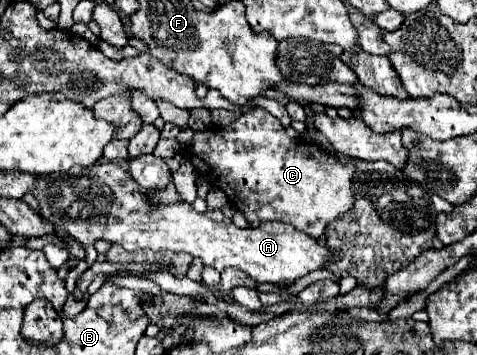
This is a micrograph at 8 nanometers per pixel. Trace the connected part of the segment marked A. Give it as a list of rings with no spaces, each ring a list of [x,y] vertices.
[[[100,162],[88,168],[74,166],[64,174],[40,176],[32,194],[42,206],[42,216],[56,226],[62,226],[86,246],[102,238],[124,246],[128,252],[140,248],[150,248],[154,252],[186,252],[218,272],[238,268],[256,282],[296,282],[302,276],[324,268],[330,258],[338,256],[338,252],[332,252],[326,244],[320,244],[316,238],[290,224],[264,222],[258,228],[242,230],[234,224],[214,222],[206,218],[206,214],[198,214],[188,202],[154,206],[132,176],[114,162]]]

